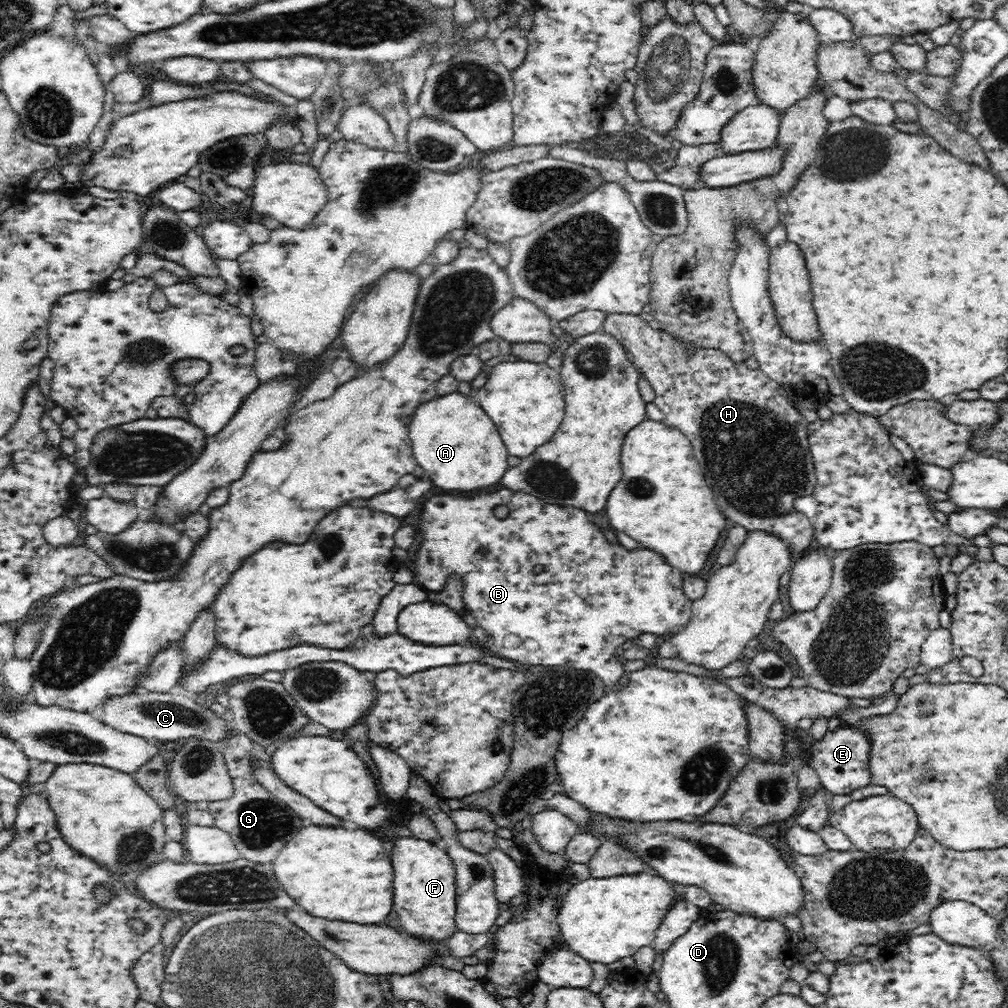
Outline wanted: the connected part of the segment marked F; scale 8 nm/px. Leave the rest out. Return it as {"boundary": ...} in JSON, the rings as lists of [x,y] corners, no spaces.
{"boundary":[[[412,836],[396,837],[390,854],[394,866],[394,912],[398,914],[402,930],[416,934],[420,940],[430,938],[432,942],[454,935],[455,867],[444,845]]]}

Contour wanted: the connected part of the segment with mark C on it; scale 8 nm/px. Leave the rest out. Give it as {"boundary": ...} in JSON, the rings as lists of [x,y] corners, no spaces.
{"boundary":[[[133,691],[106,697],[101,706],[104,712],[103,723],[108,724],[108,727],[150,740],[179,741],[181,738],[198,737],[221,743],[228,730],[234,730],[231,724],[216,716],[212,709],[202,707],[192,698],[180,694]]]}

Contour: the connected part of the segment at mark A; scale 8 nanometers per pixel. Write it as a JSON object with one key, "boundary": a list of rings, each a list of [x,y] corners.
{"boundary":[[[446,393],[444,396],[433,397],[416,408],[409,424],[409,437],[413,448],[413,455],[418,464],[425,470],[433,484],[444,490],[444,492],[478,492],[482,488],[494,486],[500,482],[508,470],[508,454],[504,448],[504,442],[498,436],[498,430],[494,422],[484,414],[480,405],[472,402],[462,393]]]}

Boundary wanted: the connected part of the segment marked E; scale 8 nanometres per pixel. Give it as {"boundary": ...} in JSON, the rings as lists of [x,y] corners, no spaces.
{"boundary":[[[838,728],[834,732],[828,730],[810,746],[808,754],[808,766],[816,770],[822,787],[834,795],[849,795],[871,784],[871,742],[862,728]]]}

